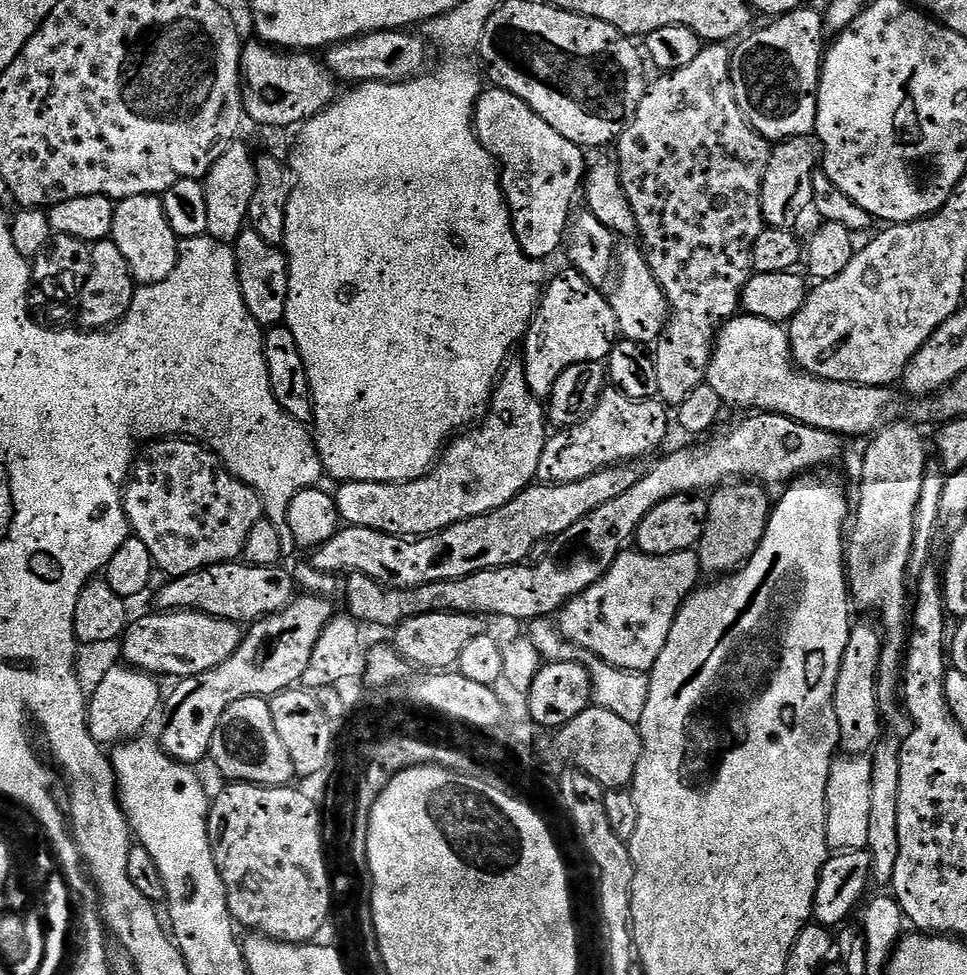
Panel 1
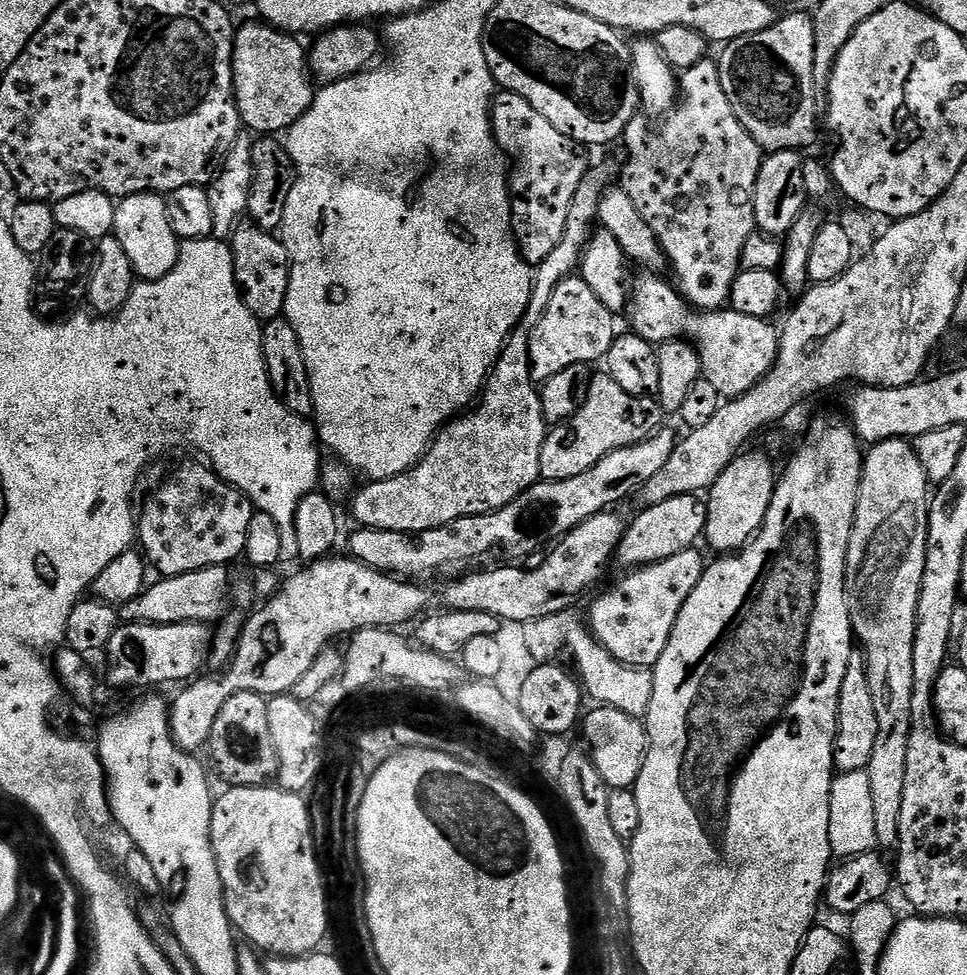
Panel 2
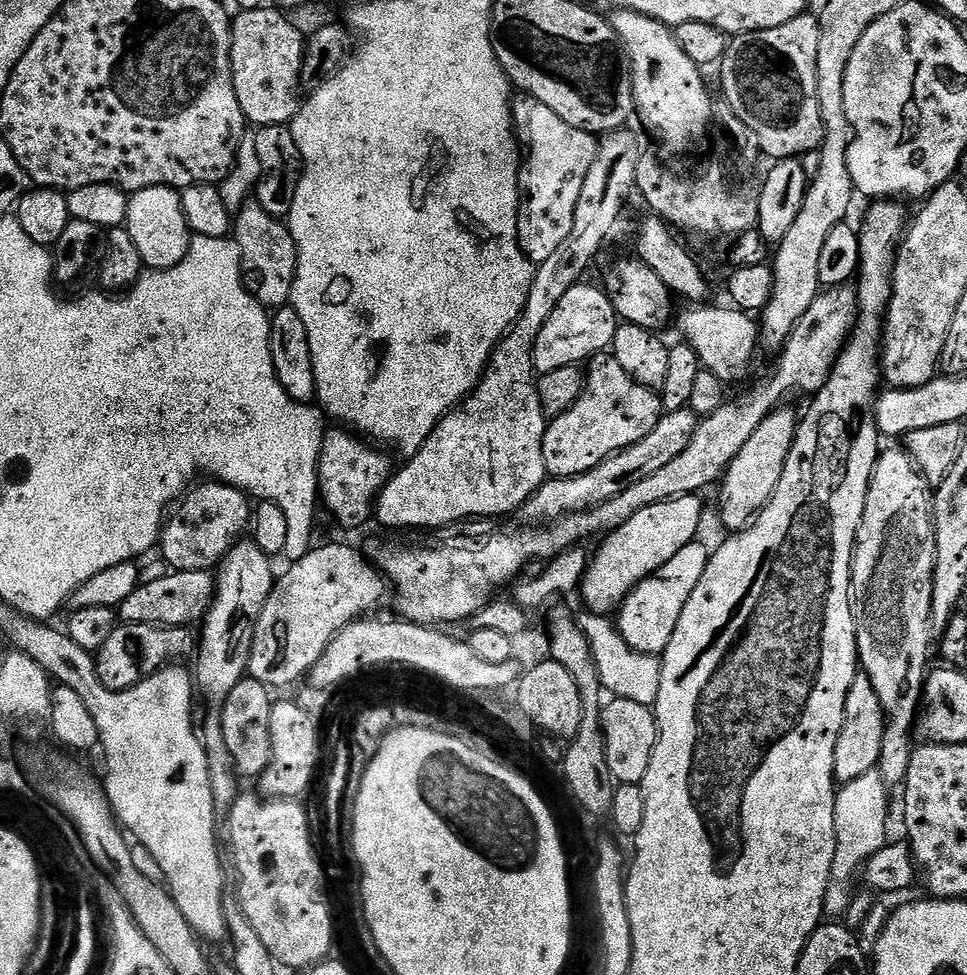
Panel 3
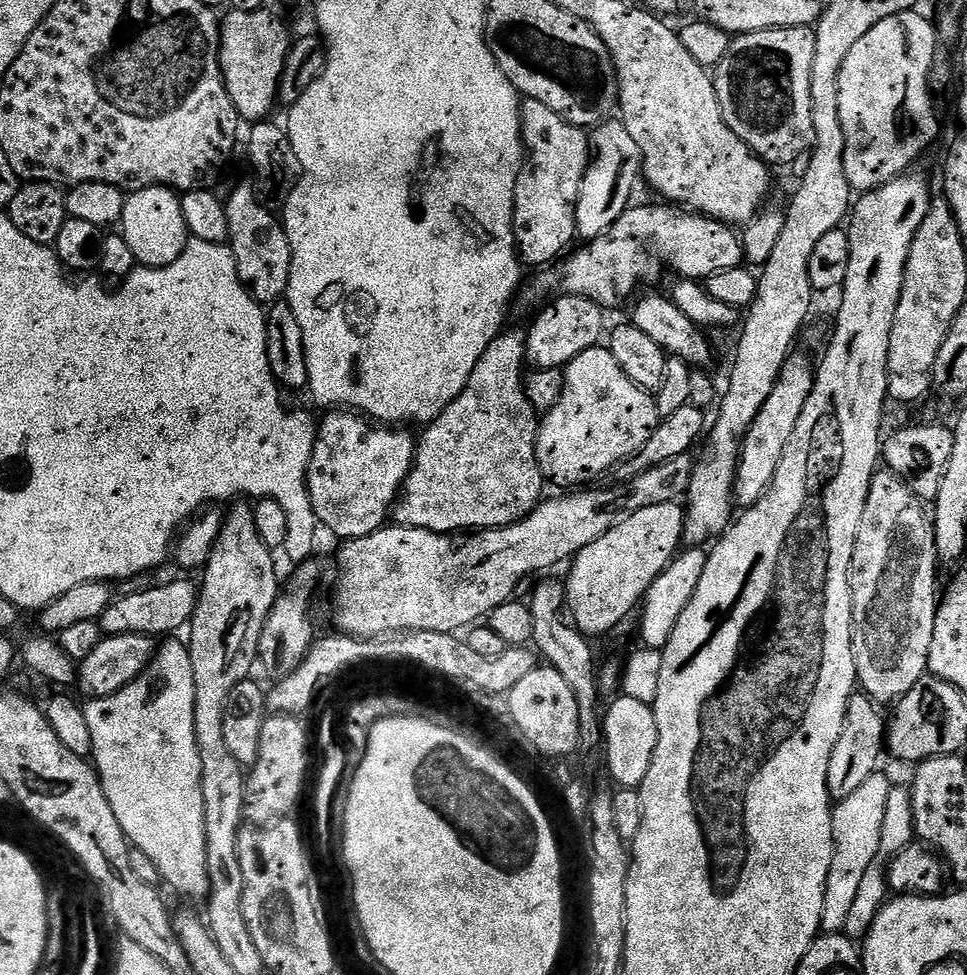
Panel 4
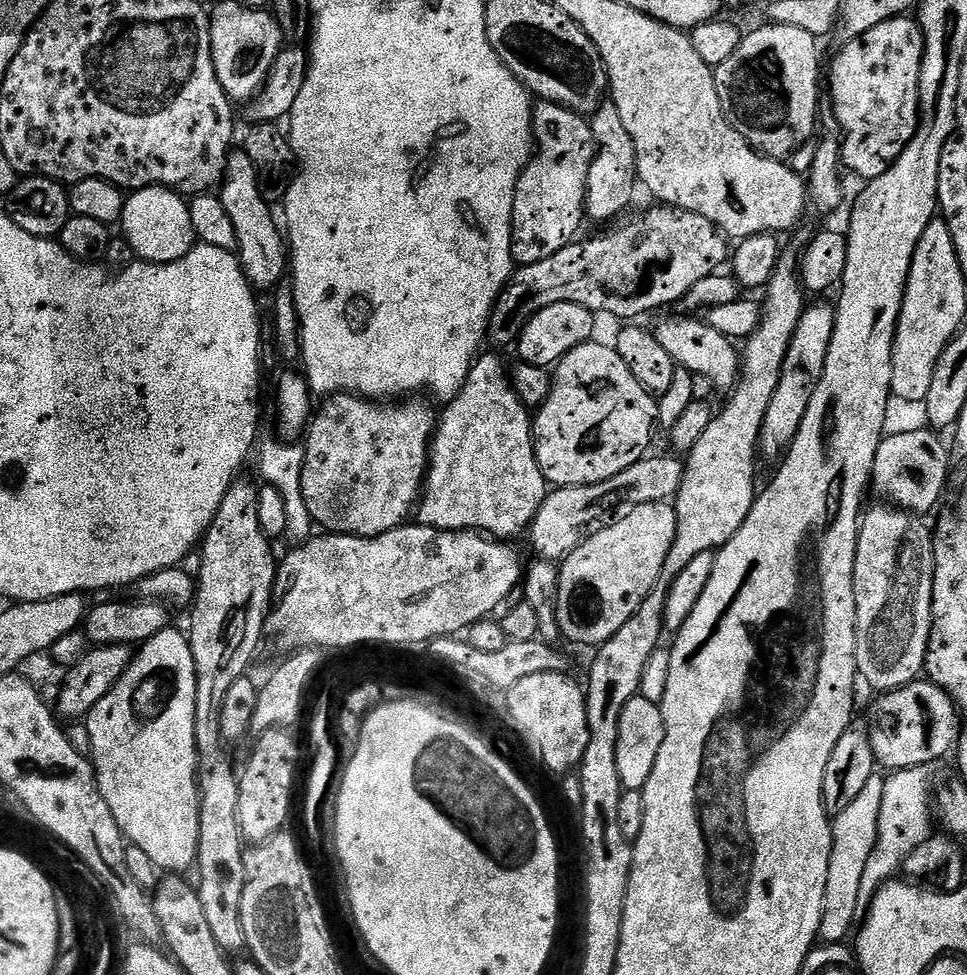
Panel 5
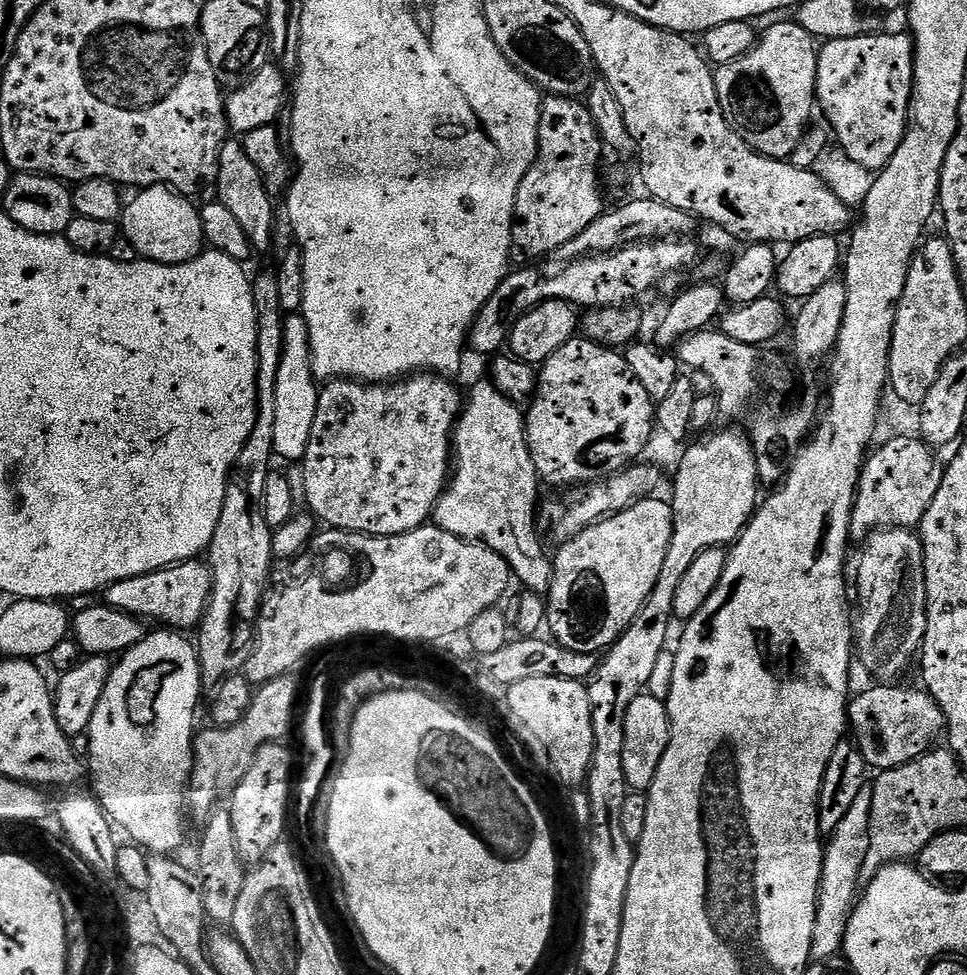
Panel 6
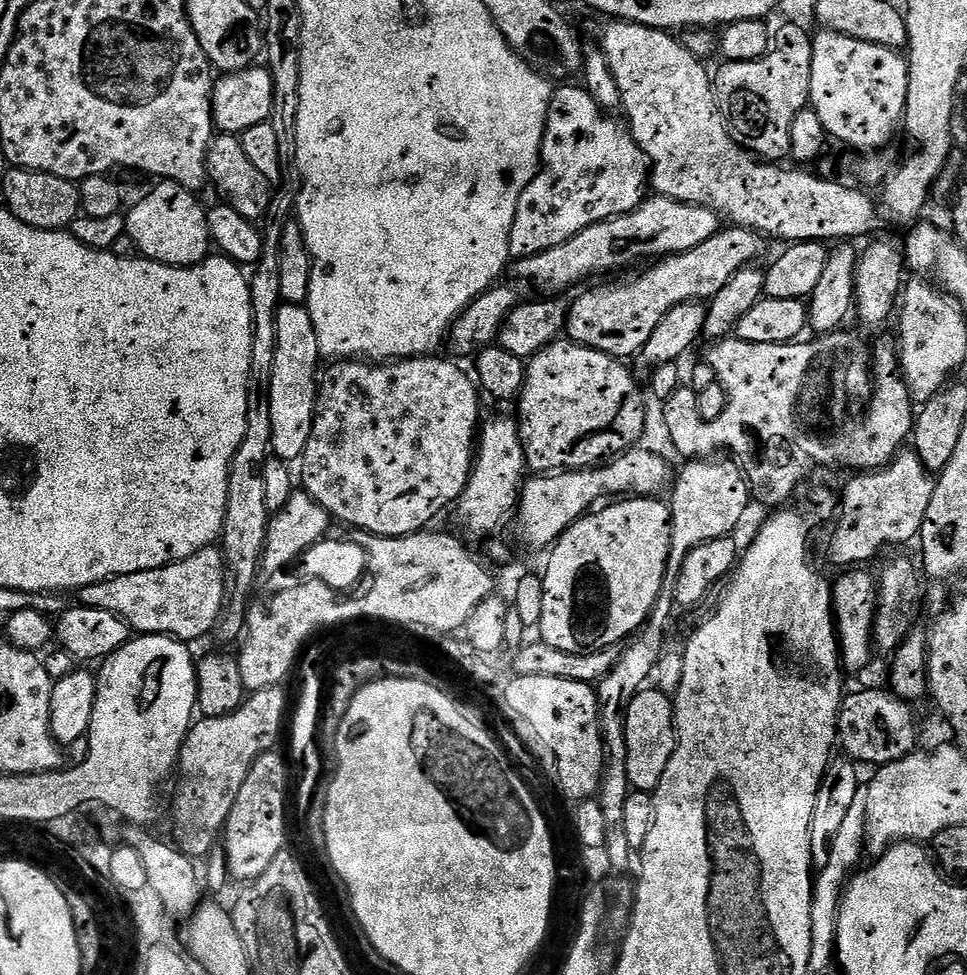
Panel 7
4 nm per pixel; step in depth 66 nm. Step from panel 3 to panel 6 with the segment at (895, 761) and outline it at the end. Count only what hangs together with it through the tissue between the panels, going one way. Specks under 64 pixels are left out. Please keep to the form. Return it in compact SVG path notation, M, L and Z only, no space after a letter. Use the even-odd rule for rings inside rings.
M881 528L872 533L867 540L863 541L862 548L864 553L860 556L860 565L856 568L856 588L854 584L854 592L860 595L860 616L854 620L854 652L858 657L858 664L865 668L875 679L880 682L895 681L895 676L900 676L908 668L908 663L917 659L920 645L924 643L924 635L926 634L926 626L928 619L926 618L926 578L924 577L924 551L922 550L922 542L919 535L911 528Z

